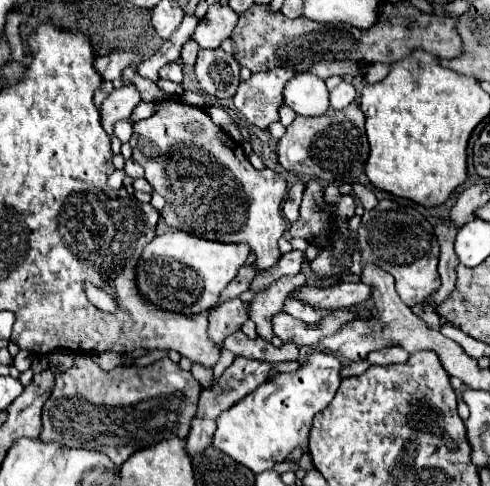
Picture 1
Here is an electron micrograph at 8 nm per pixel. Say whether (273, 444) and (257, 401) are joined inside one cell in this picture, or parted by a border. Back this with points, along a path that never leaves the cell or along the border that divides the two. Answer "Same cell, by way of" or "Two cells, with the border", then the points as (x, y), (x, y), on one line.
Same cell, by way of (267, 423)

